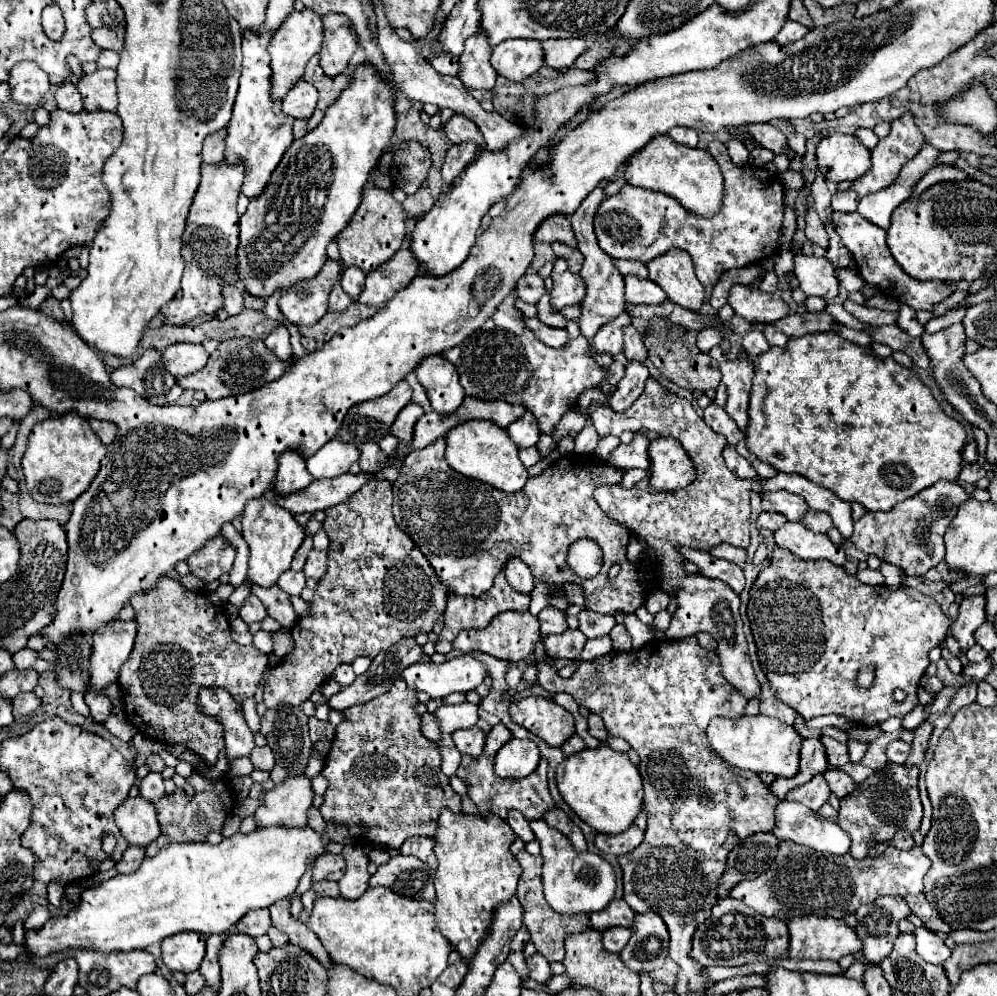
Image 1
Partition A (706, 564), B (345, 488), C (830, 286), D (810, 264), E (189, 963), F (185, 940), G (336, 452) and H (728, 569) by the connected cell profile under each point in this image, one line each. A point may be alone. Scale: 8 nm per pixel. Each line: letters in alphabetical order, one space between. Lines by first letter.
A H
B
C D
E F
G

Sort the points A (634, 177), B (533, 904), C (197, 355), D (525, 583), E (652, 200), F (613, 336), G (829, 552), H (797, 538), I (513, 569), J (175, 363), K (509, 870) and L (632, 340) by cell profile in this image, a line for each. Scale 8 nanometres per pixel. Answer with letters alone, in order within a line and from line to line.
A
B
C J
D I
E
F
G H
K
L

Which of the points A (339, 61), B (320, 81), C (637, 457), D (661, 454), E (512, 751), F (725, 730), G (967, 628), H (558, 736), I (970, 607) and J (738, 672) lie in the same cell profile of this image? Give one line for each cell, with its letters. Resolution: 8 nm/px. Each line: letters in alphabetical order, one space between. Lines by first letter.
A
B
C
D
E
F
G I
H
J

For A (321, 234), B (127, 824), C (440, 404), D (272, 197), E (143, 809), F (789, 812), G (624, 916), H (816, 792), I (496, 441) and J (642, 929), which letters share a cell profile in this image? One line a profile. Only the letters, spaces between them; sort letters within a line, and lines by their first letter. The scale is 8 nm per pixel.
A D
B E
C
F
G
H
I
J

